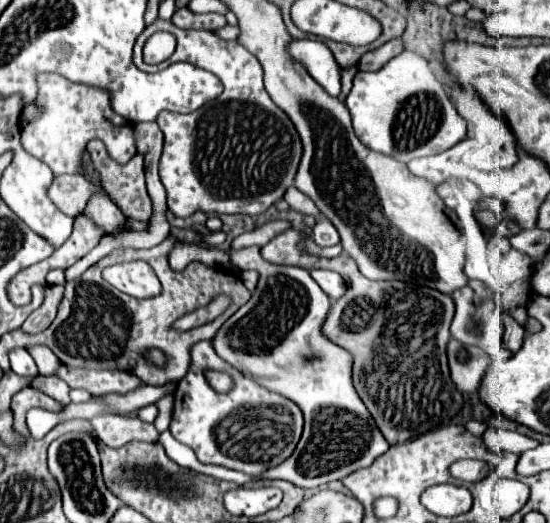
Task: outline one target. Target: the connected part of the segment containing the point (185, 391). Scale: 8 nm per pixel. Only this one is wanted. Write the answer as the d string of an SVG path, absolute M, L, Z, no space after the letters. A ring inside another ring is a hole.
M211 341L193 345L191 367L187 375L177 381L173 399L175 409L169 427L173 437L183 445L189 445L201 463L221 465L247 475L257 475L283 463L297 447L303 431L303 413L291 399L275 395L275 391L261 387L255 379L245 377L235 367L227 365L215 353ZM207 367L227 371L235 381L233 389L225 395L215 393L203 377L203 369Z

